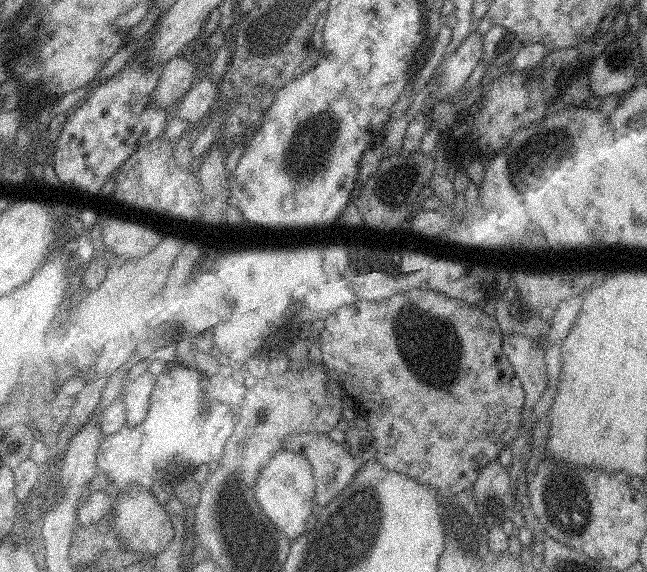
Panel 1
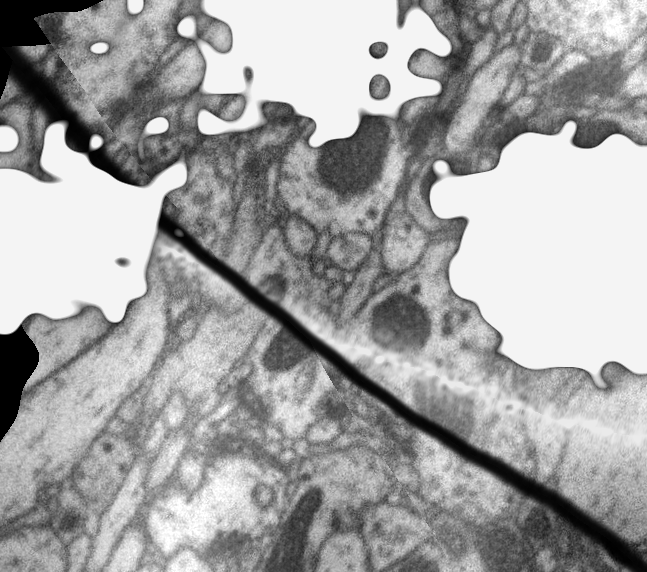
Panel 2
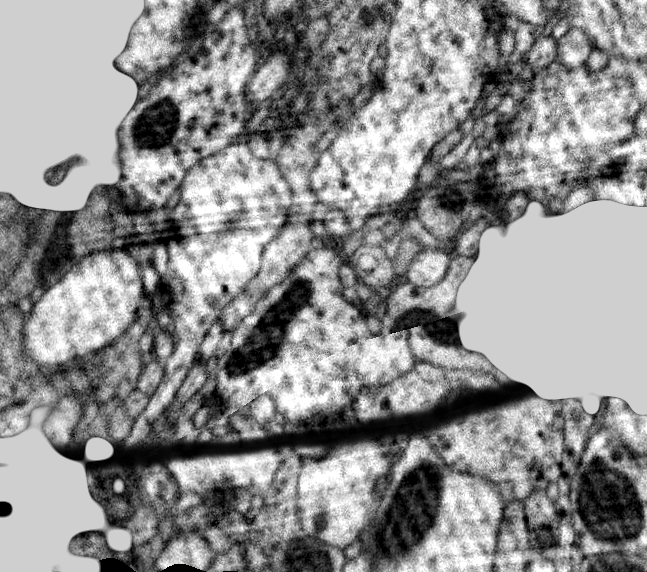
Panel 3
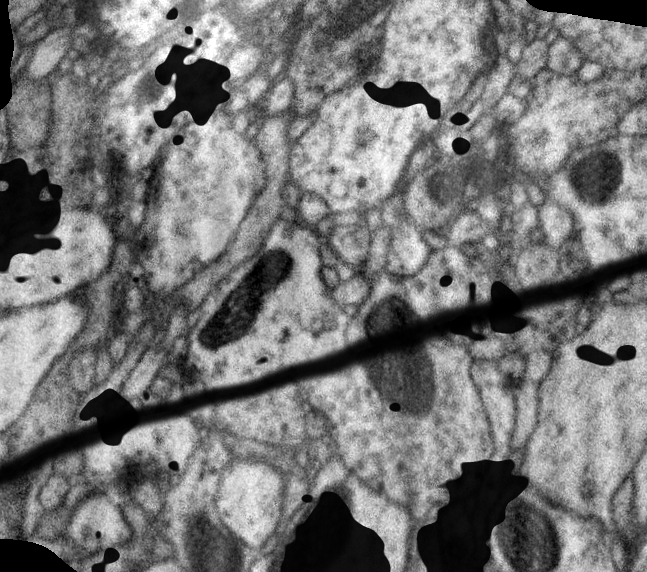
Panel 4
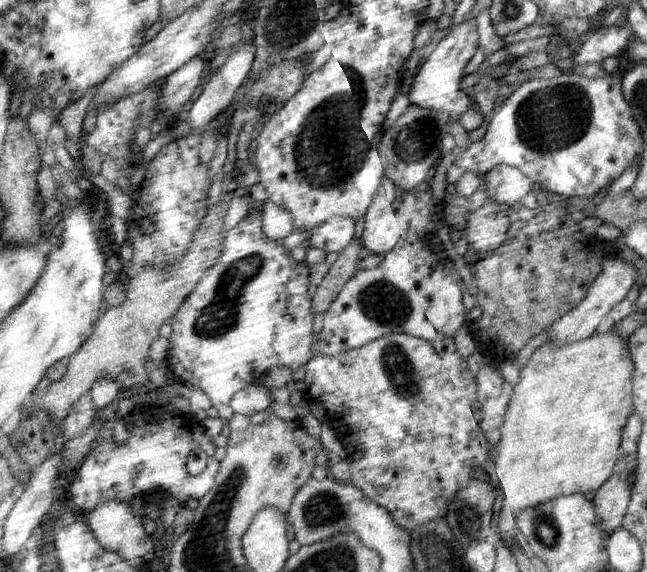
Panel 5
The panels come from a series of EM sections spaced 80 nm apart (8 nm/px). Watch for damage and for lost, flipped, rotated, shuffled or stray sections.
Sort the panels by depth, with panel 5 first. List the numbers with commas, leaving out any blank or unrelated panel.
5, 2, 1, 4, 3

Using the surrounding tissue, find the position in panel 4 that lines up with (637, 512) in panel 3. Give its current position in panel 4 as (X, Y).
(556, 545)

